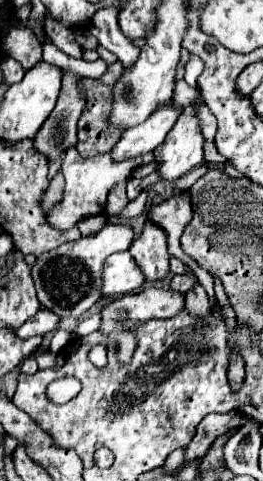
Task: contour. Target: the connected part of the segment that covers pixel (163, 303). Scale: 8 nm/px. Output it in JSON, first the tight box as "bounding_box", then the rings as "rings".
{"bounding_box":[100,287,184,365],"rings":[[[146,287],[140,293],[116,297],[108,305],[104,305],[100,309],[102,313],[100,333],[116,343],[116,357],[118,361],[122,361],[122,365],[126,365],[126,361],[130,361],[130,355],[134,355],[134,349],[136,349],[136,327],[150,319],[174,317],[182,307],[184,307],[184,293],[170,291],[170,289],[158,289],[158,287]]]}

